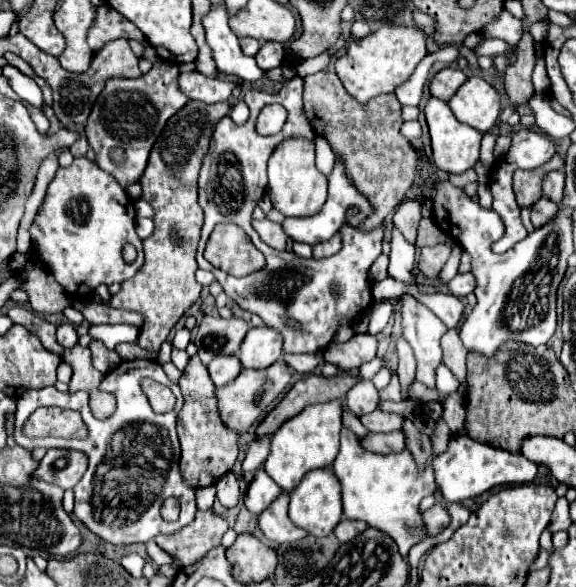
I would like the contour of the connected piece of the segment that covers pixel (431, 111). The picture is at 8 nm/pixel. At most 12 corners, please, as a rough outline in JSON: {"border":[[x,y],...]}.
{"border":[[432,97],[426,121],[434,163],[464,173],[478,161],[482,133]]}

